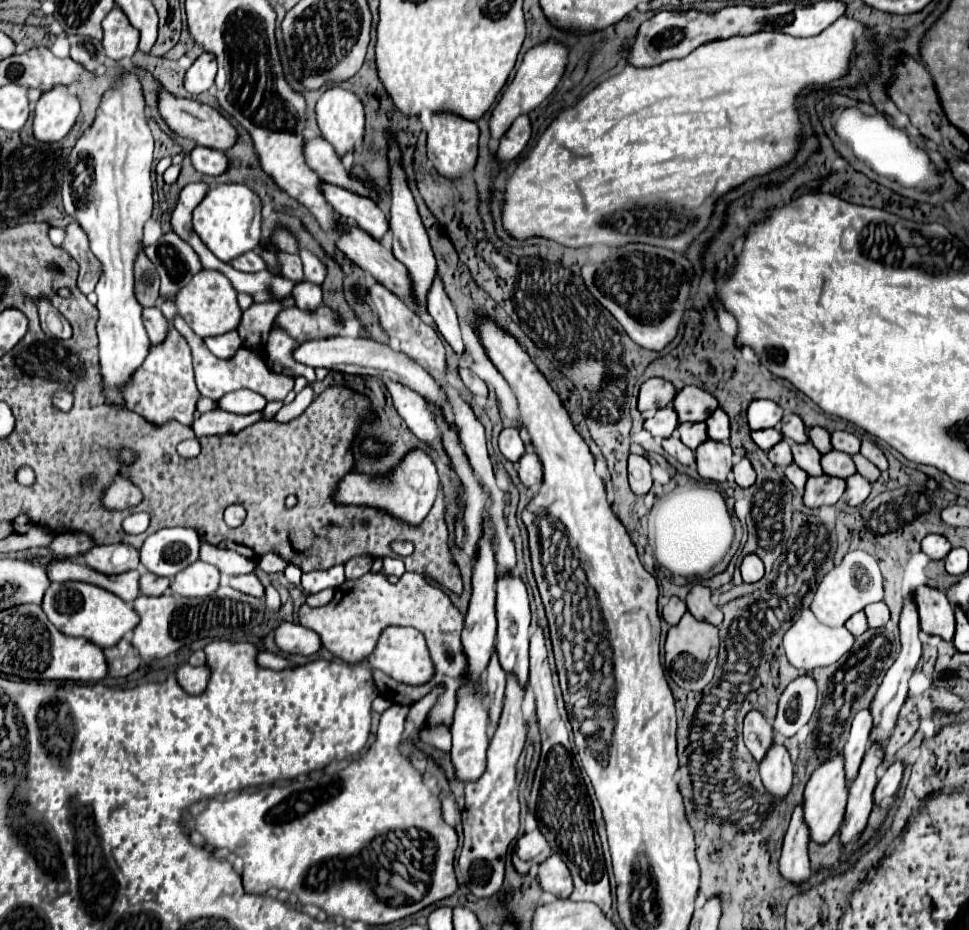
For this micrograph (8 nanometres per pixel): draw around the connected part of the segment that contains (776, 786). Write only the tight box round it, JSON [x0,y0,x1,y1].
[760,743,794,799]

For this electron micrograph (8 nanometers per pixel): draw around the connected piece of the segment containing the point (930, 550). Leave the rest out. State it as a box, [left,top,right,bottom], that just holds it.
[922,535,952,559]

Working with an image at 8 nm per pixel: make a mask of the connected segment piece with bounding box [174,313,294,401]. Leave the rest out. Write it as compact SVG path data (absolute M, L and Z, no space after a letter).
M178 313L174 317L174 327L184 335L184 339L188 341L188 345L192 347L196 385L198 385L198 391L204 397L210 397L210 399L218 401L220 397L224 397L224 393L232 393L232 391L238 391L238 389L250 389L250 391L260 393L262 397L266 397L266 401L284 401L284 397L292 391L294 379L278 375L278 373L272 373L268 369L262 353L256 353L256 351L252 351L248 347L242 347L236 353L236 357L232 357L228 361L216 361L216 355L210 353L210 349L204 345L204 339L198 337Z

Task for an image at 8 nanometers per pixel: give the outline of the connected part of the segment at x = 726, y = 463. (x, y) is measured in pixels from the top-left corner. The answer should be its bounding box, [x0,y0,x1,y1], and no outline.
[696,439,732,483]

